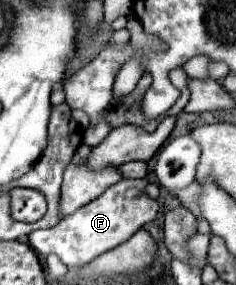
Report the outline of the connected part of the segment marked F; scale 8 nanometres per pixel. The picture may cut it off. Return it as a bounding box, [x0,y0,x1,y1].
[29,180,159,266]

